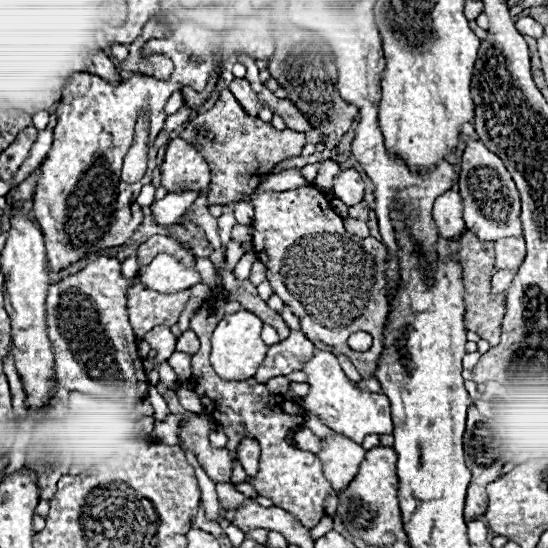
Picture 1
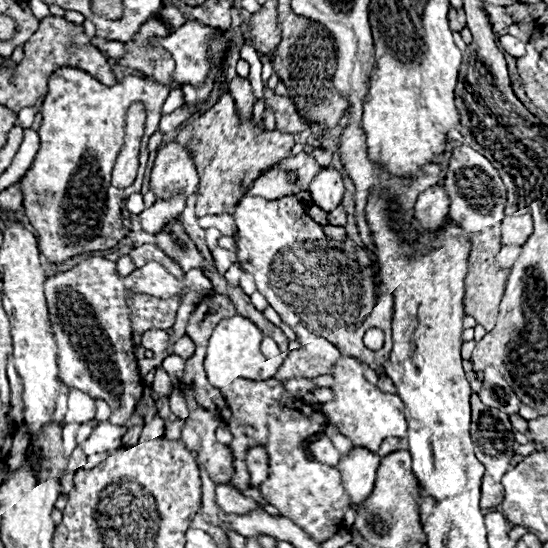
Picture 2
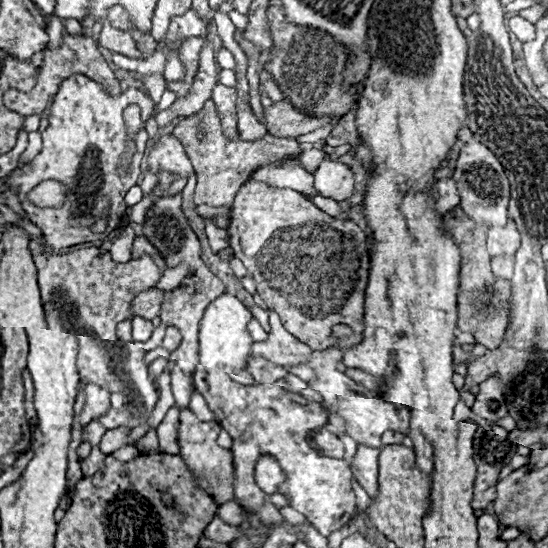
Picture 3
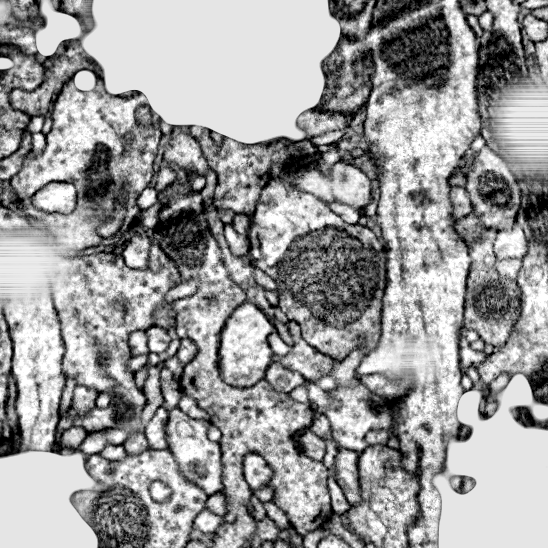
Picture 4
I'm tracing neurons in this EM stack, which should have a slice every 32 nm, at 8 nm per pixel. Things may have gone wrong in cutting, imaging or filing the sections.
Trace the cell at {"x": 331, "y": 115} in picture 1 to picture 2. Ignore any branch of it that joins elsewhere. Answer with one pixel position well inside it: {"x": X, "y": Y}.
{"x": 307, "y": 56}

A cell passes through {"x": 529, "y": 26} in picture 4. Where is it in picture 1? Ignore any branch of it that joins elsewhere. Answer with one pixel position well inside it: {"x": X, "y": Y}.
{"x": 528, "y": 26}

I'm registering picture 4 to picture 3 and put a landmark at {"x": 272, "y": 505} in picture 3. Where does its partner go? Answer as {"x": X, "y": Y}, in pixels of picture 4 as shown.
{"x": 255, "y": 497}

